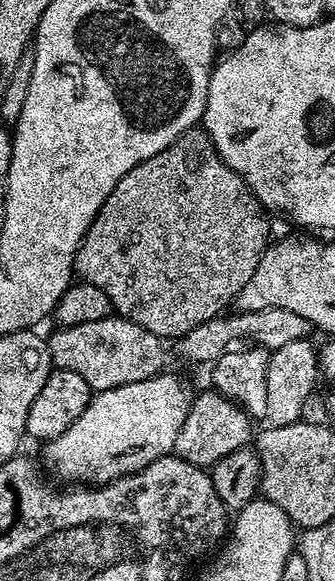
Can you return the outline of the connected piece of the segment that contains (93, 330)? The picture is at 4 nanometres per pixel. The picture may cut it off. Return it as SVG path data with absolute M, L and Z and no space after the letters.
M111 317L88 321L88 325L58 327L55 332L48 339L51 364L59 371L80 373L80 377L88 381L91 392L116 389L120 385L148 381L153 375L163 374L163 340L127 319Z

